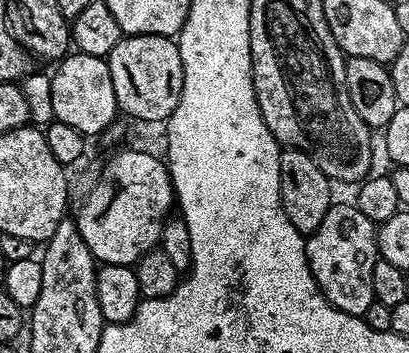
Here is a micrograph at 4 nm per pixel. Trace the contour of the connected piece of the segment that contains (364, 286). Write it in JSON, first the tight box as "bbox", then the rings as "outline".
{"bbox":[305,202,379,318],"outline":[[[335,202],[322,219],[322,224],[305,240],[305,251],[311,273],[328,303],[351,316],[363,318],[366,310],[375,303],[371,276],[379,259],[376,239],[377,226],[354,203]]]}

